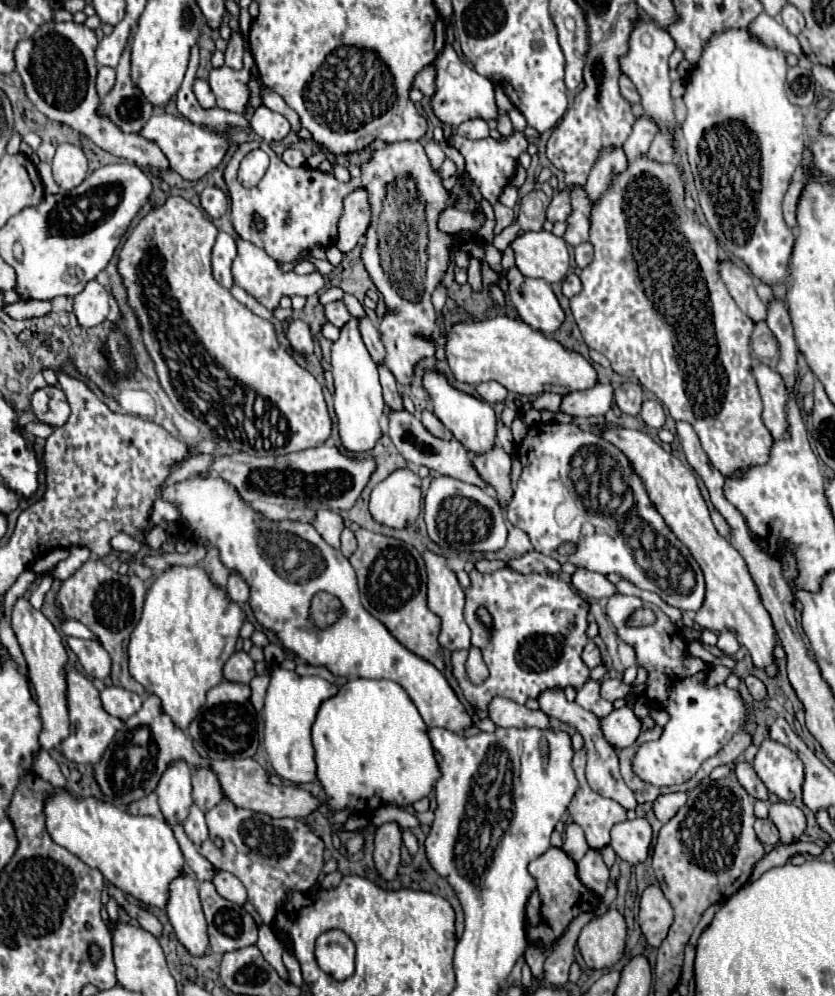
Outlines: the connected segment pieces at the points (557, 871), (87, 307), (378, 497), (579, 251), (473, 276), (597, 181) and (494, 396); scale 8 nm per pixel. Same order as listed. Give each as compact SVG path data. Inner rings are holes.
M550 846L540 858L536 858L534 862L528 864L528 872L536 880L536 890L532 892L532 896L526 904L528 942L530 944L542 944L544 950L552 950L556 938L560 938L562 932L572 922L572 918L578 916L574 912L574 908L580 906L582 894L586 894L588 888L580 882L580 878L576 874L576 862L562 848ZM534 906L538 906L538 908L534 908Z
M96 280L88 282L86 288L74 296L74 314L80 326L90 328L106 320L110 310L110 294Z
M402 468L382 480L370 494L370 514L376 522L390 528L408 528L420 514L420 478L416 472Z
M584 242L584 244L580 244L580 246L574 250L574 254L576 254L576 264L578 264L580 268L586 268L586 266L592 262L592 258L594 258L594 248L592 248L590 242Z
M472 258L470 260L470 266L468 266L468 282L474 290L480 290L482 288L482 280L480 280L480 270L482 270L482 262L478 258Z
M614 148L614 150L602 150L598 162L594 164L588 182L584 186L586 196L590 200L590 204L594 204L600 194L604 194L604 190L608 190L608 182L612 182L612 178L620 172L626 170L626 154L622 148Z
M482 382L482 384L476 386L476 394L478 394L482 400L494 404L494 402L504 402L508 390L506 390L504 386L500 386L498 382Z

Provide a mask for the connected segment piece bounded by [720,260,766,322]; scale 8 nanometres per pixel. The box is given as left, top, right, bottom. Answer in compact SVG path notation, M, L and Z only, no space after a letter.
M724 260L724 262L720 262L720 276L722 276L730 296L734 298L734 302L738 304L738 308L744 314L748 314L754 322L766 320L766 304L756 294L754 278L746 270L742 270L732 260Z

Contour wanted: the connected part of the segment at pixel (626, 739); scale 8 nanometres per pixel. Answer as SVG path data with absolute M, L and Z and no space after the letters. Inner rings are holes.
M630 706L612 710L612 714L600 718L600 730L608 744L614 746L616 750L632 746L640 734L640 726L642 722L636 718Z

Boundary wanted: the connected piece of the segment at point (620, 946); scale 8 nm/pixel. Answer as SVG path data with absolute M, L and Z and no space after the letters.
M608 910L604 916L594 918L582 928L578 938L578 950L592 970L614 966L626 946L626 922L618 910Z

